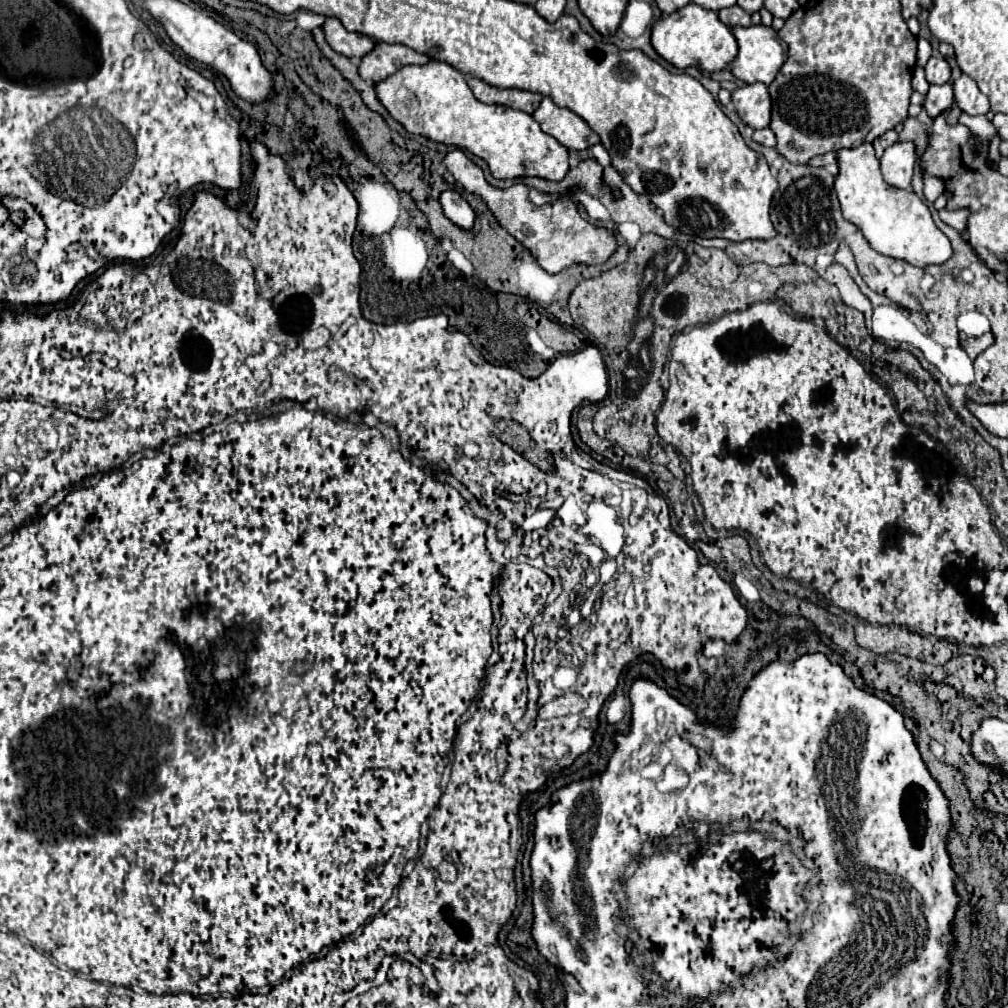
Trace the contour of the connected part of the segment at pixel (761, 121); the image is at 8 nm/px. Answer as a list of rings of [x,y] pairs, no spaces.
[[[753,83],[743,85],[733,91],[731,101],[737,109],[739,119],[753,127],[753,129],[765,129],[771,121],[771,99],[767,93],[767,85]]]

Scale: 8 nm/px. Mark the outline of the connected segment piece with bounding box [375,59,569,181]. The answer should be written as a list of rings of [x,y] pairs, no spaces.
[[[431,59],[425,65],[405,65],[387,79],[375,83],[375,93],[389,115],[409,133],[429,137],[435,143],[467,149],[487,161],[497,179],[541,177],[561,181],[569,171],[569,151],[555,137],[543,133],[531,115],[511,107],[477,101],[463,75],[443,61]]]

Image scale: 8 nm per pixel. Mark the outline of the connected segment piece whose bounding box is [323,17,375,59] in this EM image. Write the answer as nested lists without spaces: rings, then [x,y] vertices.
[[[327,17],[323,23],[323,31],[325,31],[325,41],[341,55],[345,57],[363,57],[363,53],[369,53],[375,47],[375,41],[367,35],[361,33],[351,33],[347,29],[343,29],[339,19]]]

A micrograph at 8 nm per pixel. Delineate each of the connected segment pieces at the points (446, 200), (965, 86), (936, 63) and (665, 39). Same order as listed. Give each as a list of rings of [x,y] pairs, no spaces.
[[[447,191],[441,197],[441,205],[445,211],[445,217],[449,221],[453,221],[457,227],[471,231],[473,223],[475,223],[475,213],[473,209],[467,205],[467,201],[457,193],[457,191]]]
[[[961,75],[957,81],[953,81],[953,93],[955,103],[967,115],[985,115],[989,111],[989,99],[979,91],[971,77]]]
[[[931,57],[925,65],[925,75],[929,83],[947,83],[951,79],[951,67],[943,57]]]
[[[687,3],[675,13],[657,19],[651,27],[651,45],[677,69],[699,67],[713,73],[725,69],[735,59],[735,37],[731,37],[731,29],[719,21],[715,11],[703,9],[695,3]]]

